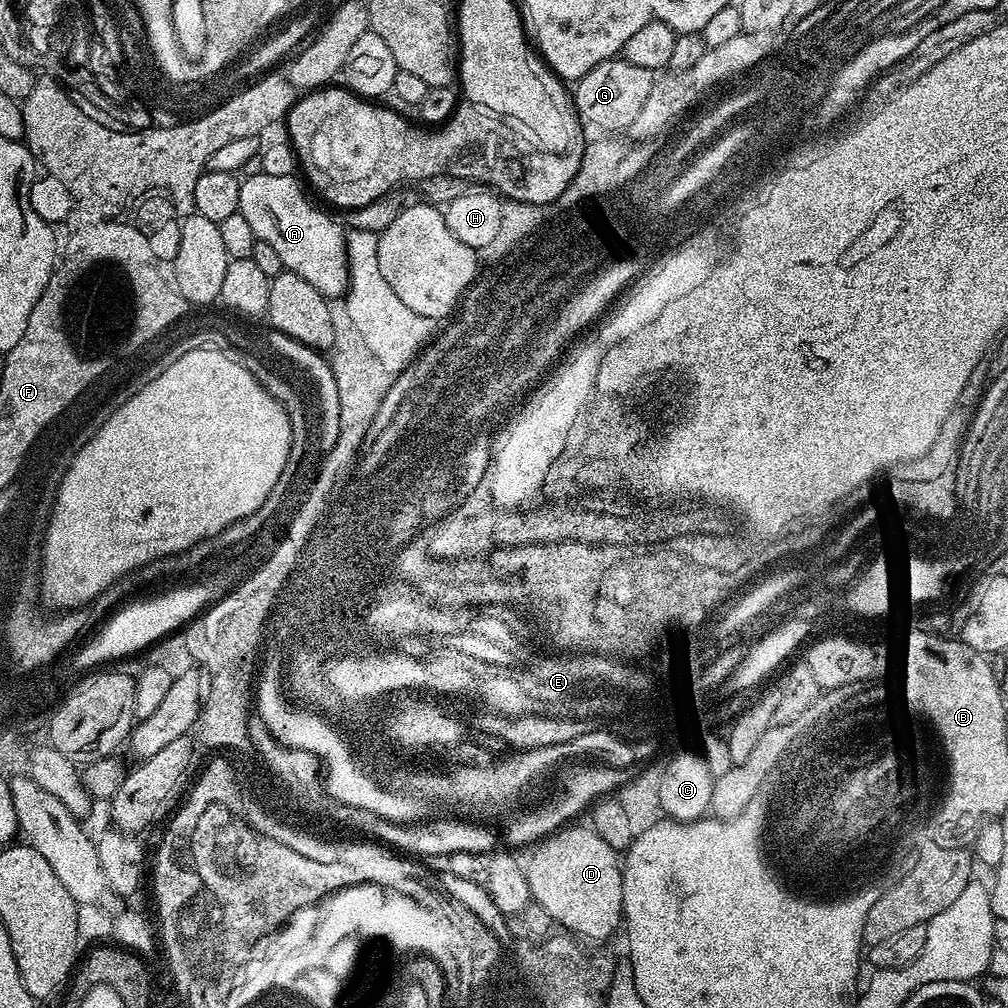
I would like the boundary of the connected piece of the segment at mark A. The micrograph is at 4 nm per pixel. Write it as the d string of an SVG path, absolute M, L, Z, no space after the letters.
M259 172L245 177L239 188L239 214L248 222L256 240L269 243L287 271L298 273L329 300L347 293L348 250L343 225L316 208L307 198L299 179Z

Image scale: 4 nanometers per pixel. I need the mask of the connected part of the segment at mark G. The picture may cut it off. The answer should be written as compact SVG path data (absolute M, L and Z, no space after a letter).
M603 60L594 66L594 70L590 70L590 74L575 81L574 103L581 121L585 125L593 124L594 127L601 128L598 130L604 134L620 134L631 129L634 118L642 114L642 106L646 103L646 98L650 98L650 90L654 90L657 79L657 73L642 66L634 66L629 60Z

